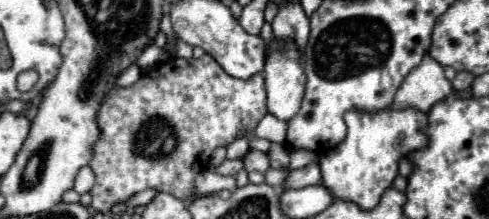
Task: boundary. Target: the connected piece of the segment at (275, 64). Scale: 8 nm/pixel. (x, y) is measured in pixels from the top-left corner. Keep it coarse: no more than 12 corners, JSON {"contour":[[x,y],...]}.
{"contour":[[270,43],[268,113],[290,121],[306,85],[294,43]]}

